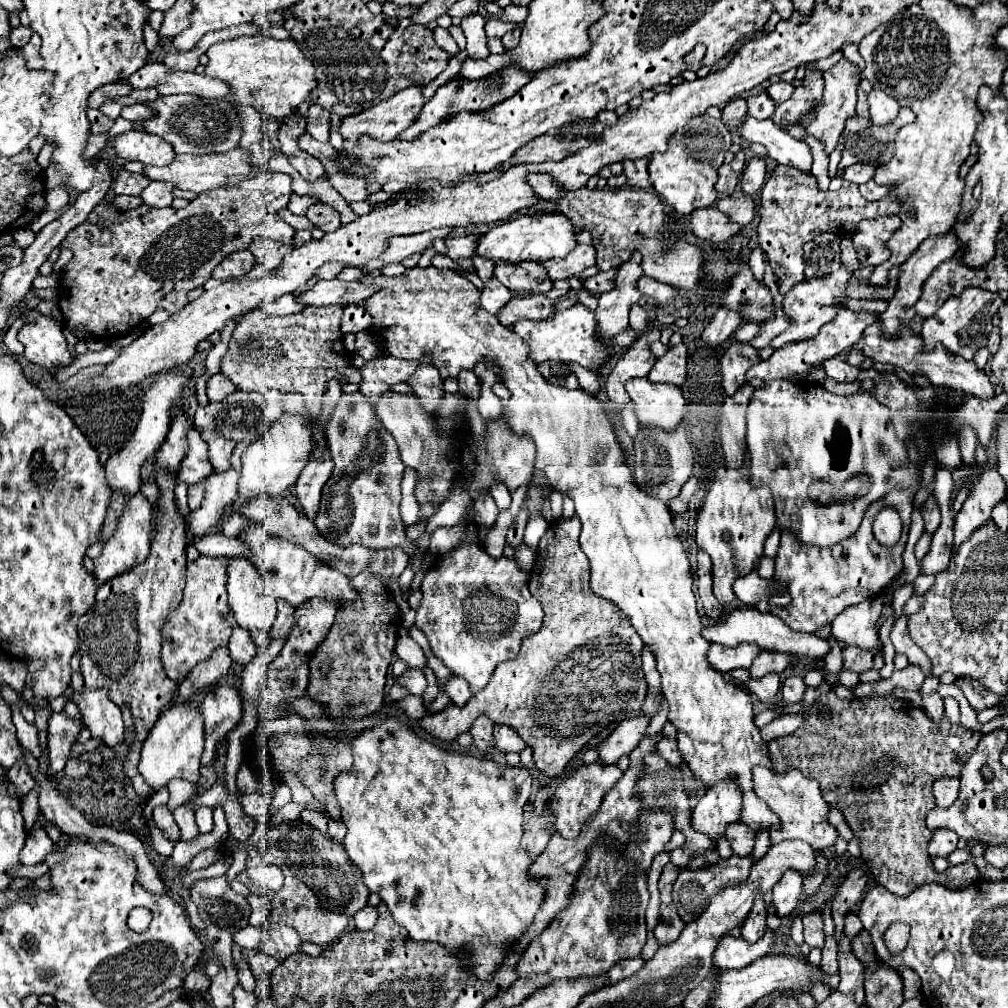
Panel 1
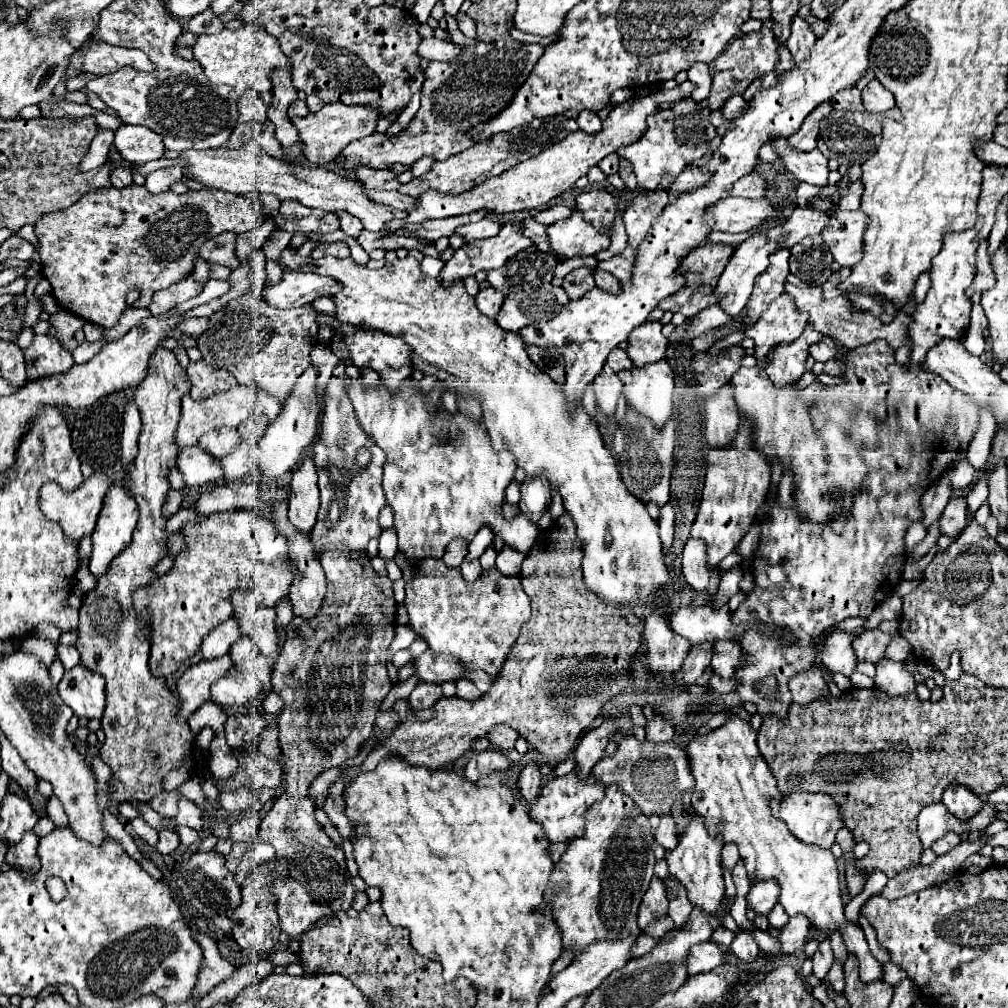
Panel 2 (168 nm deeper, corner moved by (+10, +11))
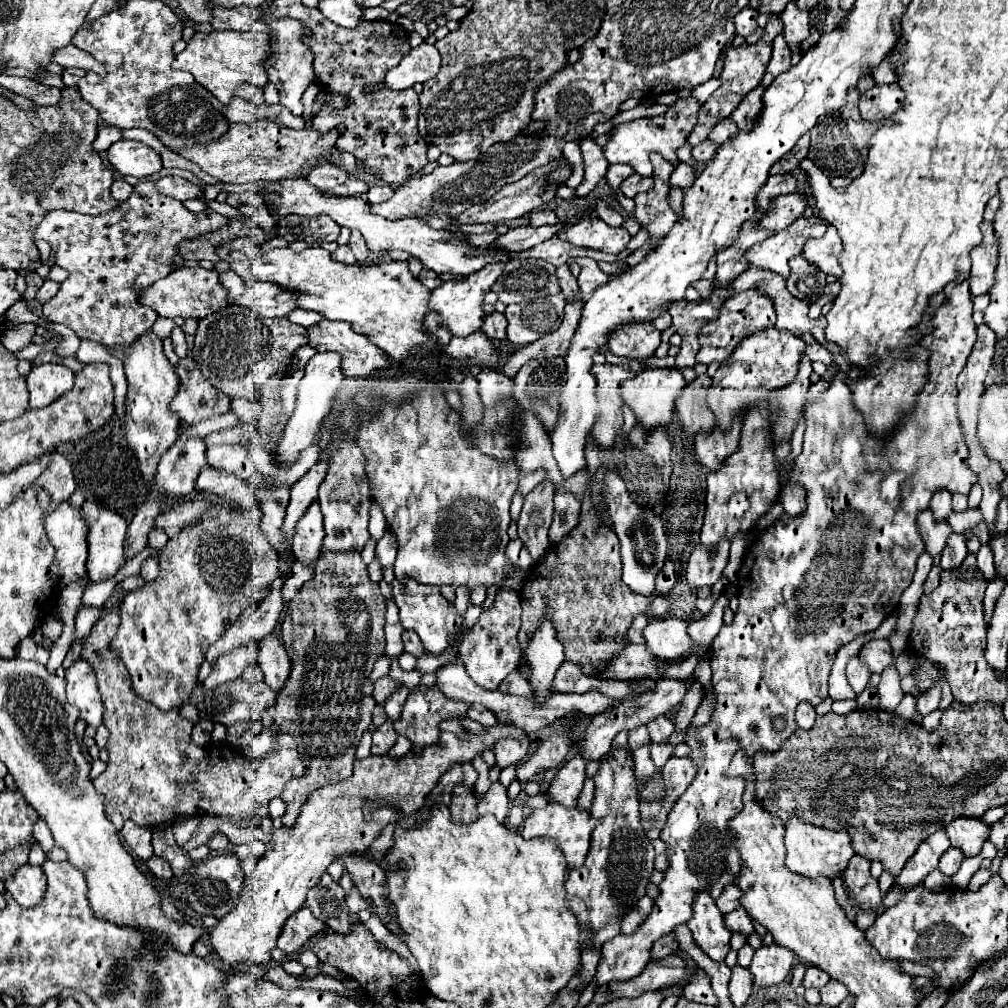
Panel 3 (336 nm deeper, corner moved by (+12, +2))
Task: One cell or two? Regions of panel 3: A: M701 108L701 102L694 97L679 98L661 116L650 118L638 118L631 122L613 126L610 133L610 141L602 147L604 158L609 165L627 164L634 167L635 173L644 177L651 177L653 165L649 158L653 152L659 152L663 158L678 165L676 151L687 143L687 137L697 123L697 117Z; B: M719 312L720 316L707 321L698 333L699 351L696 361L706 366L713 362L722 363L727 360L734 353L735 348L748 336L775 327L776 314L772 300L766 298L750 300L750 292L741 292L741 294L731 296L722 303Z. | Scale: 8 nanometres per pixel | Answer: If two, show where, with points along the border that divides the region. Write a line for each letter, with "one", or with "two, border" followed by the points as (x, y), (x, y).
A: one
B: one

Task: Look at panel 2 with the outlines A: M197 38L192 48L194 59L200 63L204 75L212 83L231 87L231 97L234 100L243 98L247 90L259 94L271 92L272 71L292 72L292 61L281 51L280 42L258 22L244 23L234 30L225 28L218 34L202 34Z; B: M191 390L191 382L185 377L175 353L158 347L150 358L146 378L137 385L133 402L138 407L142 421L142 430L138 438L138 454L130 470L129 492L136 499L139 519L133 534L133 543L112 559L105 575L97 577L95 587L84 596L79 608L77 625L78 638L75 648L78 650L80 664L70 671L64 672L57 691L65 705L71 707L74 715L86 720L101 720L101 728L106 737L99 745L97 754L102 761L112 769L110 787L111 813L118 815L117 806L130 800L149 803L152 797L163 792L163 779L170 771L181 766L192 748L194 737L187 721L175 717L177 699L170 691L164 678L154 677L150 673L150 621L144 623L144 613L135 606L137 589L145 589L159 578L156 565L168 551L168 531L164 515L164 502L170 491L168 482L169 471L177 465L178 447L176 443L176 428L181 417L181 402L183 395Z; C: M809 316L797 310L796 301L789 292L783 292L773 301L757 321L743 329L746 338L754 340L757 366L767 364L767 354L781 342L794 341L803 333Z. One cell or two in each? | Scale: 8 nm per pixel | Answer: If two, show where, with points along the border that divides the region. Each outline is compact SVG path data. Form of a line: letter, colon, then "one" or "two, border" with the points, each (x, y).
A: one
B: two, border (80, 664), (87, 669), (97, 672), (104, 680), (104, 708), (101, 719)
C: one

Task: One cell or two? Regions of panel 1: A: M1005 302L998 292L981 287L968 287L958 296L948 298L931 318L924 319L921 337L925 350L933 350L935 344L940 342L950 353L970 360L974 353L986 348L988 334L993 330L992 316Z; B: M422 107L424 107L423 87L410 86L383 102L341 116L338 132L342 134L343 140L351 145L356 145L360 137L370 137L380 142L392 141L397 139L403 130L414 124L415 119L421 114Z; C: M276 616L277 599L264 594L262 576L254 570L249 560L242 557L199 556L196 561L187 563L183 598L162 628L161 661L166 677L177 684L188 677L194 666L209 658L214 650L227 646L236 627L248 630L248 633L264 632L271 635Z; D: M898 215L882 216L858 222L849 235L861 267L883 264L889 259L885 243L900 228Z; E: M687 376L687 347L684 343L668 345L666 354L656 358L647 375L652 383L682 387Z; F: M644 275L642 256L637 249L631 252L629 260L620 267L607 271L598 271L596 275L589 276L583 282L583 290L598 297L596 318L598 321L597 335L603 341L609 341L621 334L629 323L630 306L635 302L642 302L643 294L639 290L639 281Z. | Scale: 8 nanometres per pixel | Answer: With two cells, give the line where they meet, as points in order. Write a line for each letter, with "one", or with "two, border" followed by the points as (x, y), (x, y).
A: one
B: one
C: two, border (230, 558), (227, 563), (226, 593), (232, 616), (238, 626)
D: one
E: one
F: two, border (618, 267), (613, 287), (610, 291), (605, 291), (598, 297)

